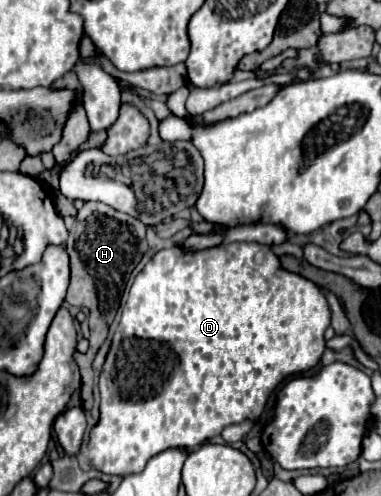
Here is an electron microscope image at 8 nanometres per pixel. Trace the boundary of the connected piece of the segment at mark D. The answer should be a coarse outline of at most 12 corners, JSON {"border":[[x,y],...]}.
{"border":[[270,246],[160,250],[102,366],[90,466],[258,420],[330,308]]}

